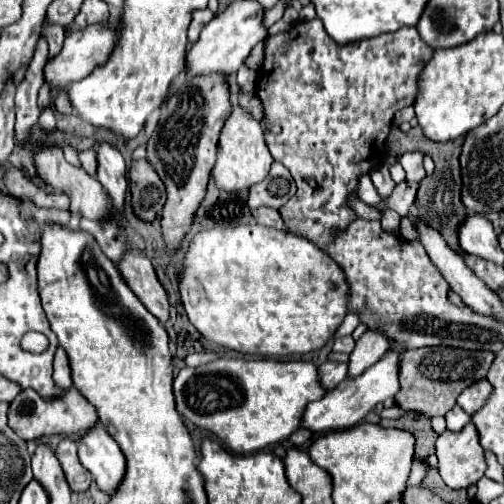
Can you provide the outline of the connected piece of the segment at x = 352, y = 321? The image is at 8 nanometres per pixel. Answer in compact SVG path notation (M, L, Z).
M350 312L337 329L334 338L351 335L356 327L360 324L359 316L355 312Z

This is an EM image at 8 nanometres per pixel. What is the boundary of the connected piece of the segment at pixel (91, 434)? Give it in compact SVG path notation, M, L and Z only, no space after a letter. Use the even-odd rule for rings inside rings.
M97 423L83 431L77 441L81 465L95 477L95 483L111 493L125 475L125 457L115 439Z

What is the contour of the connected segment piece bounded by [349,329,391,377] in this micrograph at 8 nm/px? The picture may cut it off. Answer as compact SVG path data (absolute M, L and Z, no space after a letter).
M367 331L349 355L349 377L359 377L369 365L375 365L389 349L389 341L379 331Z

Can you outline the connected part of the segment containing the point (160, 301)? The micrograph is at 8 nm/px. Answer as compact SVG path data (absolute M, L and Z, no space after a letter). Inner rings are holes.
M129 249L117 263L131 291L165 325L169 319L169 299L161 287L151 261L137 249Z

